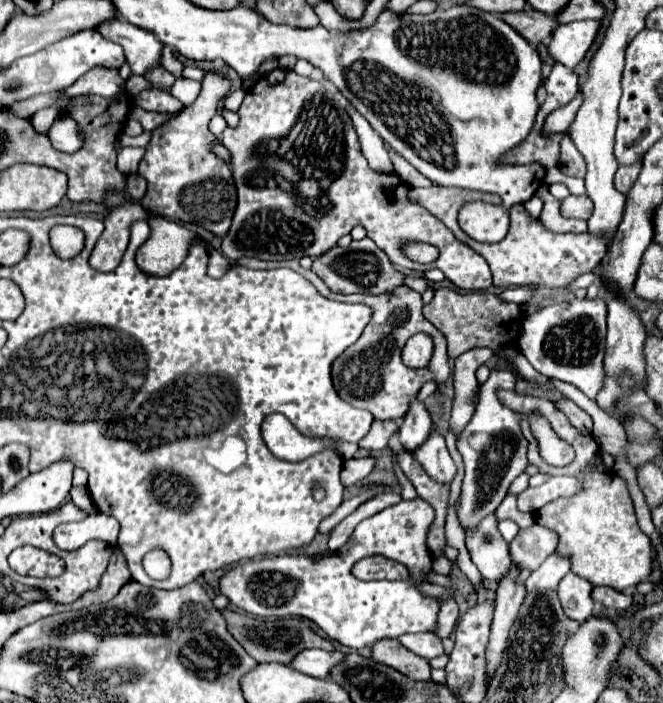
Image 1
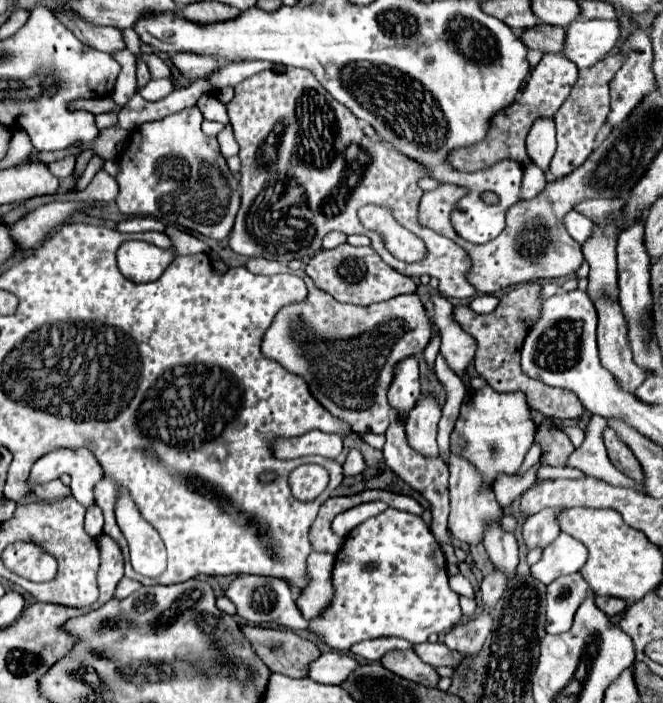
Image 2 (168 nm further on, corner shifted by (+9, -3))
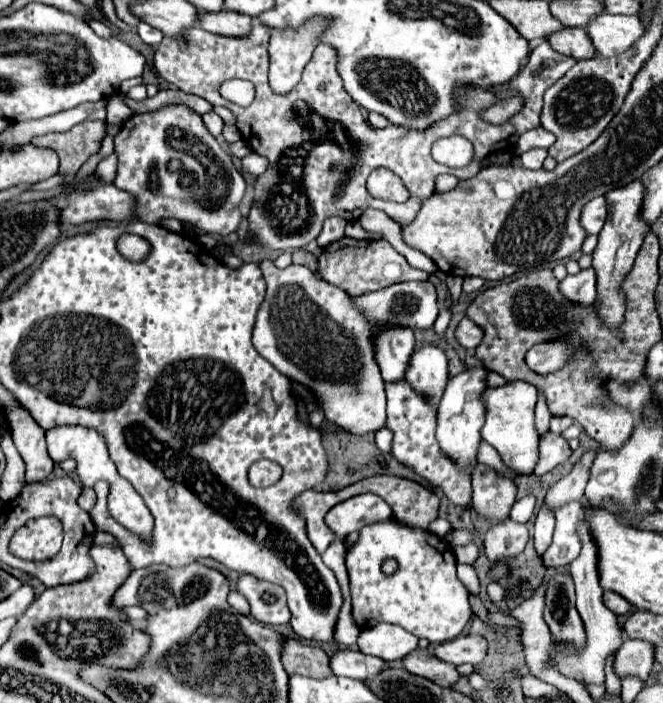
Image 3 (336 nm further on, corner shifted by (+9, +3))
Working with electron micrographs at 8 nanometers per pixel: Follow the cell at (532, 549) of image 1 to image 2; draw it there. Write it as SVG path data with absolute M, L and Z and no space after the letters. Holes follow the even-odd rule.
M543 509L525 519L523 541L527 549L545 549L547 545L551 545L551 541L555 541L555 537L559 537L561 529L555 521L559 511L561 509Z

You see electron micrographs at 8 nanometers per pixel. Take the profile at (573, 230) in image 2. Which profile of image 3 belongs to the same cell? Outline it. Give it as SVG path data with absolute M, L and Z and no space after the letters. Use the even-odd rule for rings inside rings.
M595 197L593 201L589 201L581 213L581 223L585 227L585 231L591 233L599 233L603 223L607 221L607 199L605 197Z

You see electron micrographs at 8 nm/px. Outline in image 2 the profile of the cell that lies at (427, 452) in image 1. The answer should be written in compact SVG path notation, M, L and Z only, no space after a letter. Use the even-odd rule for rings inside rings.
M423 395L405 421L407 441L417 453L423 453L423 457L439 457L435 441L439 417L441 409L437 401L431 395Z

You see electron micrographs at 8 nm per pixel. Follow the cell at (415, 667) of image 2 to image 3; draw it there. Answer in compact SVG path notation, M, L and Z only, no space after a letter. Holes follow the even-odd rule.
M415 649L411 651L405 659L405 669L419 675L419 677L425 677L425 679L431 679L433 683L437 685L443 685L443 687L453 687L457 681L459 681L459 671L449 665L449 663L443 663L441 659L437 659L429 649Z

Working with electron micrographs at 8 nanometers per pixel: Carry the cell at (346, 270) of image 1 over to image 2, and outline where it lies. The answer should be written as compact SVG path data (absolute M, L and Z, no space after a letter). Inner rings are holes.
M339 245L331 251L319 251L305 267L305 273L313 279L313 283L333 295L341 303L353 303L353 305L371 305L379 301L393 299L403 293L415 293L417 283L411 277L405 277L391 269L387 263L381 261L377 253L369 247L353 247L353 245ZM319 273L325 279L319 279Z

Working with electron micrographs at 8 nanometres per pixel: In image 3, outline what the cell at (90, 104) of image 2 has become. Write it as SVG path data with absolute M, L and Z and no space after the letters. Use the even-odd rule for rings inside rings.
M115 95L109 99L109 105L107 105L107 123L125 123L129 117L133 115L133 111Z

